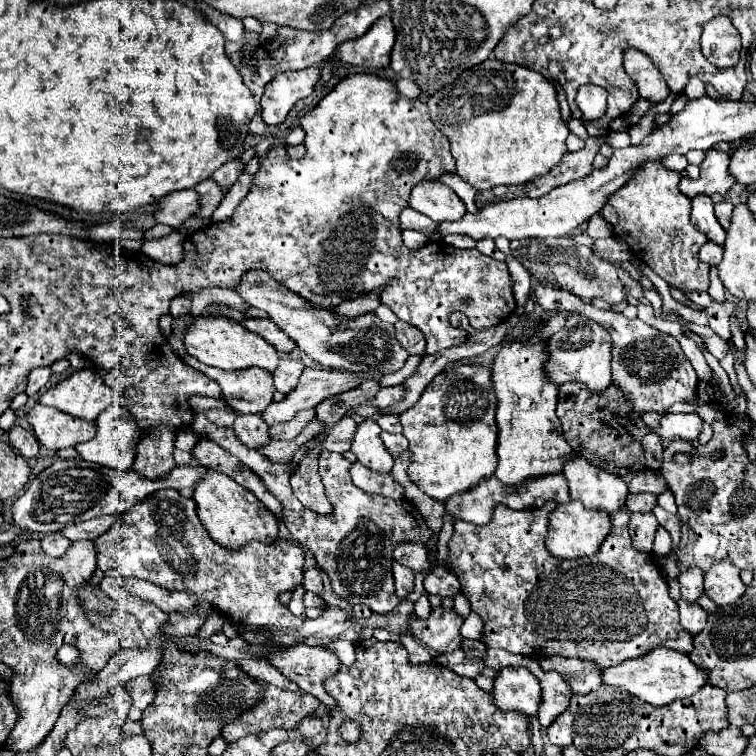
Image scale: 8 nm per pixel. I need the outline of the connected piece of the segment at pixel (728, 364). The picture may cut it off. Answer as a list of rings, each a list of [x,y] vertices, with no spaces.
[[[728,351],[727,355],[720,361],[720,365],[728,374],[730,383],[734,385],[734,389],[737,391],[738,394],[741,394],[743,392],[738,383],[737,375],[733,368],[733,364],[734,364],[733,354],[731,354],[731,352]]]

